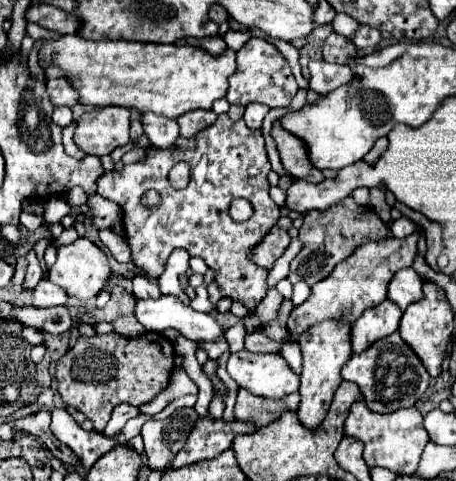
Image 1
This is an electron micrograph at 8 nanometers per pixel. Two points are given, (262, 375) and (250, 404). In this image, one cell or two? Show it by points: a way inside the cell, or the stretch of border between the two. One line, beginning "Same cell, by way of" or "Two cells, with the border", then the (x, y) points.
Two cells, with the border (240, 388), (247, 389), (258, 397), (268, 399), (283, 399), (286, 395), (290, 395), (290, 393), (299, 392)

